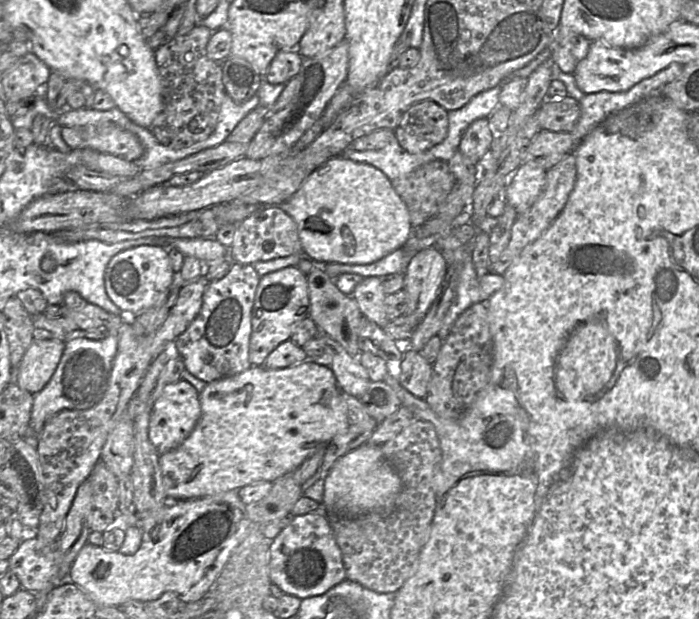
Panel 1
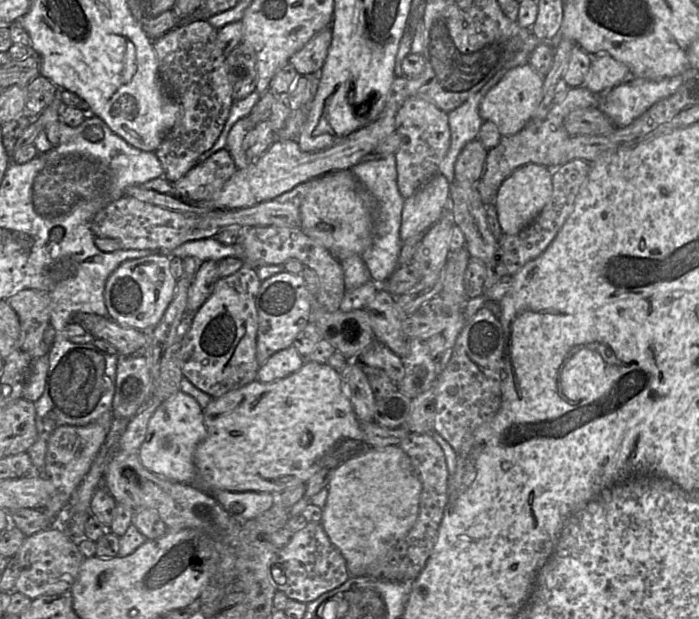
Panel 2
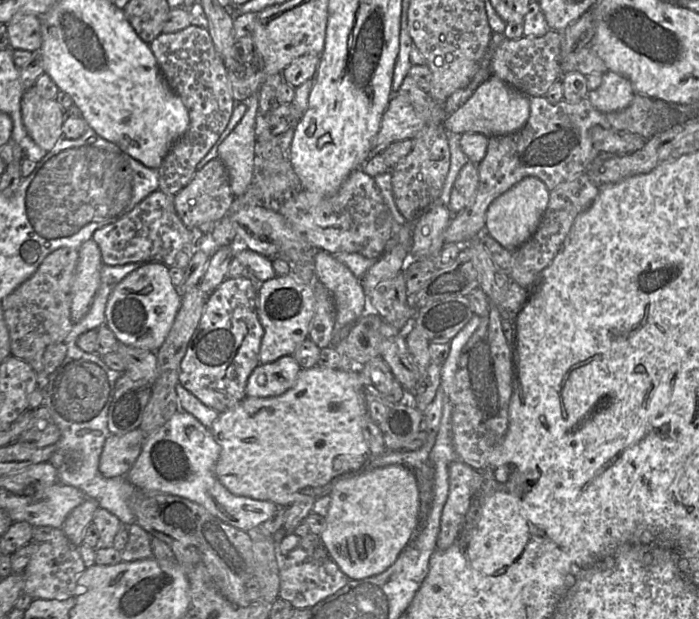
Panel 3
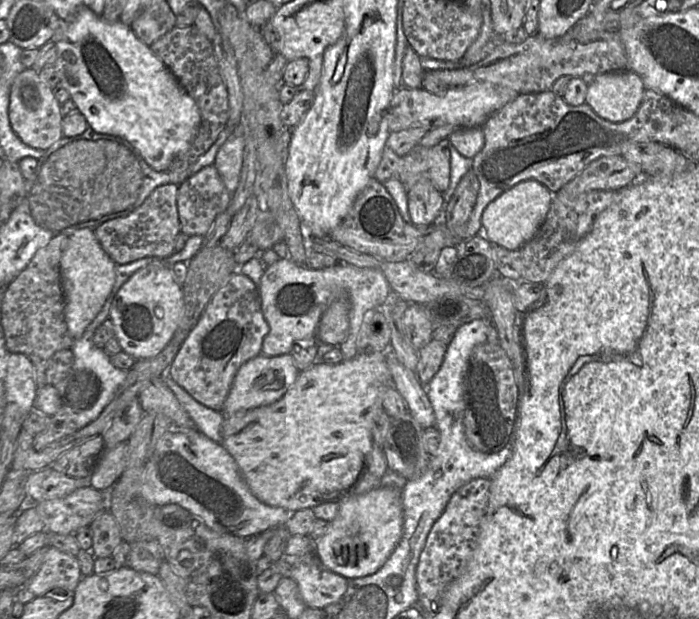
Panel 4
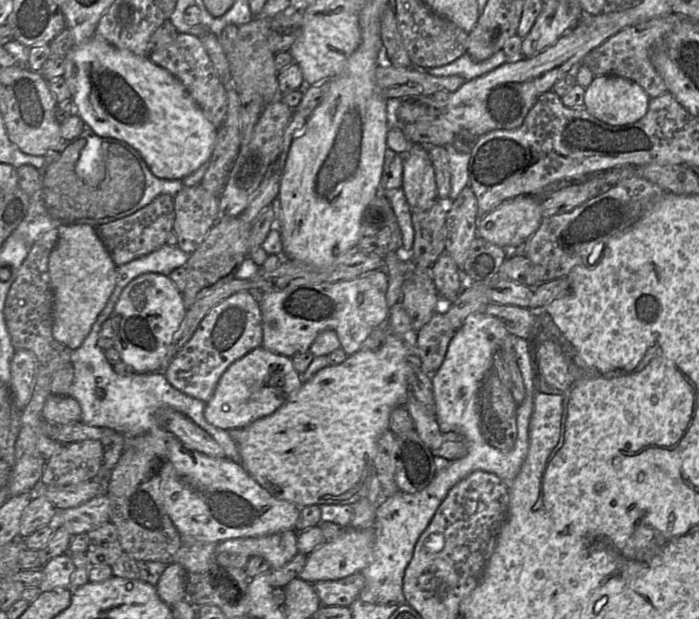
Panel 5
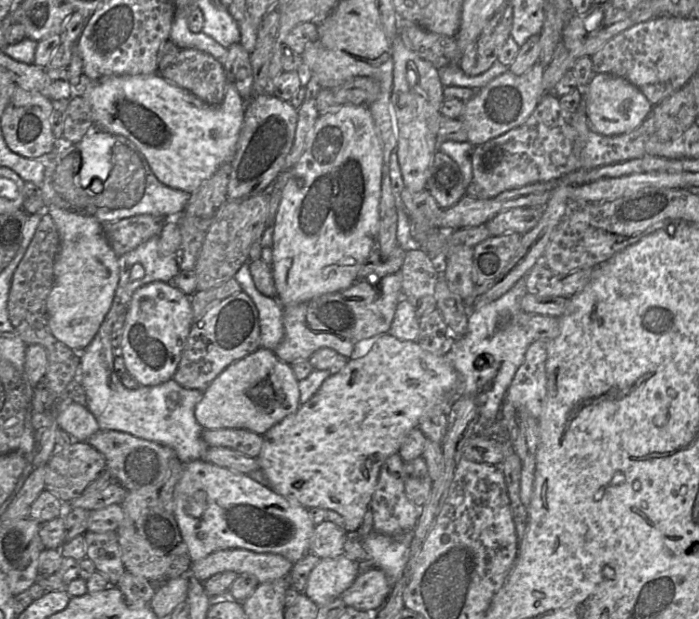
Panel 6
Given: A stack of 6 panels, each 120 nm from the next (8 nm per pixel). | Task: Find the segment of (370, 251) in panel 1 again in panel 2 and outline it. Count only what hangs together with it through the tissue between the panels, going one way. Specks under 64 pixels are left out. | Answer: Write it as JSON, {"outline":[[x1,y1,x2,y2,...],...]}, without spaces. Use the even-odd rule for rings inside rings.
{"outline":[[333,171,307,183,308,192,300,207,303,232,336,258,361,255,371,242,372,216,362,187,352,171]]}

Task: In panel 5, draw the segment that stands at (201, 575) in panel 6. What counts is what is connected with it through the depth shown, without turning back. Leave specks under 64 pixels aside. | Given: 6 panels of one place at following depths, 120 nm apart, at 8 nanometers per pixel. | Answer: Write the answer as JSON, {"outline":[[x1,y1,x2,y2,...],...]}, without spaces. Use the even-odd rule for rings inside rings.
{"outline":[[286,530,264,537,236,538,218,544,217,550,228,555,261,556,270,565,270,570,288,564,297,554,295,530]]}

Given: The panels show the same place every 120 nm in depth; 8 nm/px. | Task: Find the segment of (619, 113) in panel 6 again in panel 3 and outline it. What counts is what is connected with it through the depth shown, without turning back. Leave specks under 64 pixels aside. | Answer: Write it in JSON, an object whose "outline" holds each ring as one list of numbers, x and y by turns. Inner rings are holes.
{"outline":[[612,70,602,73,601,84,588,92,591,104,604,113,624,109,630,104,634,96,635,90,630,80]]}

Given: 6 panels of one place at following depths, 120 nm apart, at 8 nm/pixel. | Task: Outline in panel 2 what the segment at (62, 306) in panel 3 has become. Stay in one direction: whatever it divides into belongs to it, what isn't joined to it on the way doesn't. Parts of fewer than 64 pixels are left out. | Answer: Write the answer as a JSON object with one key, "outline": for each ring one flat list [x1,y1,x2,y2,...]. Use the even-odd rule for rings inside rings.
{"outline":[[24,289,6,301,19,318,19,350,28,353,32,359,48,355,49,347,44,344,44,335,51,320,49,294,37,289]]}

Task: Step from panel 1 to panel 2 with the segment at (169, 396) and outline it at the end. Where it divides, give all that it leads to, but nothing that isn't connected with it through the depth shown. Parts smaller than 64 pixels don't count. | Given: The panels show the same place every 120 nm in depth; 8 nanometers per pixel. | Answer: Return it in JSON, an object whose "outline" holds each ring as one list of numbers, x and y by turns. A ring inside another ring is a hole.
{"outline":[[179,390,160,403,153,412,138,456,142,465,154,474,177,483,199,486,194,452,205,437,206,428,202,408,195,398]]}

